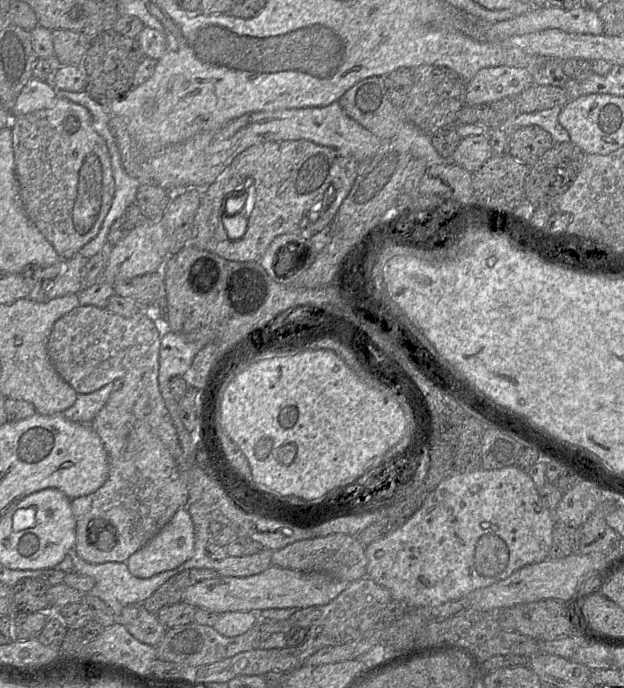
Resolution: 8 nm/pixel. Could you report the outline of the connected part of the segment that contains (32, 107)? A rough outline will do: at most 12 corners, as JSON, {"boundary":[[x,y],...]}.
{"boundary":[[31,78],[15,100],[13,118],[52,108],[57,89]]}

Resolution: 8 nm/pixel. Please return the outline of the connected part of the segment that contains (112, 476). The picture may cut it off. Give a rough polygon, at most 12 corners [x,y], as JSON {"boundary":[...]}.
{"boundary":[[105,404],[106,481],[71,499],[74,549],[126,562],[189,505],[149,425]]}

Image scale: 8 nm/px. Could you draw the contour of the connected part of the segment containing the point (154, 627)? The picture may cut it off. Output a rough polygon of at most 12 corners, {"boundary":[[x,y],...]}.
{"boundary":[[142,603],[126,605],[118,621],[137,640],[152,646],[167,630]]}

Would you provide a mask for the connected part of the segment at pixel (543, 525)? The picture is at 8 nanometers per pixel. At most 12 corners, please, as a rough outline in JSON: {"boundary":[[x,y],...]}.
{"boundary":[[527,470],[453,472],[365,547],[409,609],[547,559]]}

